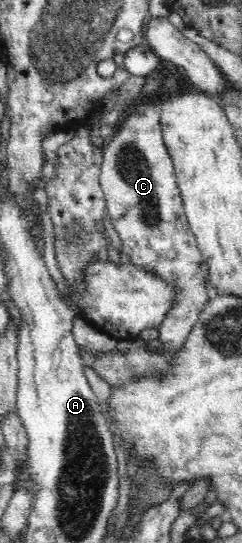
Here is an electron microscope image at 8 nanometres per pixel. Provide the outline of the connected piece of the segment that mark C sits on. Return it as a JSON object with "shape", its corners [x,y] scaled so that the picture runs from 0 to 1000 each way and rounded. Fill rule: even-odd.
{"shape":[[[599,180],[525,199],[521,208],[471,236],[467,250],[426,267],[413,339],[434,355],[442,392],[508,448],[508,466],[537,471],[537,481],[558,490],[653,505],[727,538],[719,562],[694,569],[678,593],[653,602],[665,637],[698,654],[727,654],[785,617],[789,606],[818,593],[835,567],[868,551],[851,532],[864,499],[764,394],[723,308],[678,263],[661,223],[665,208],[645,184]]]}

